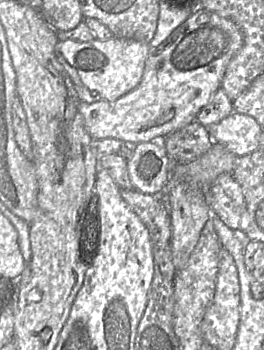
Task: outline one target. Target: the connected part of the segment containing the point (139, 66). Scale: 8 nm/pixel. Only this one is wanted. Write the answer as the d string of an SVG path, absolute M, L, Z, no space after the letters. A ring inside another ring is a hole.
M114 37L106 41L58 41L55 55L71 79L80 102L116 101L141 82L150 47L145 42Z

